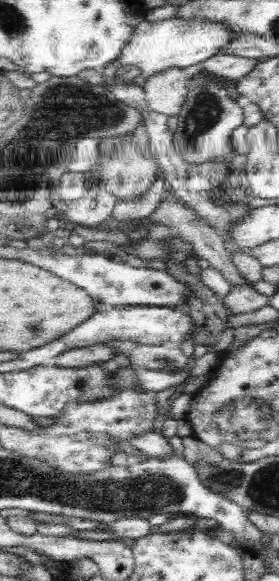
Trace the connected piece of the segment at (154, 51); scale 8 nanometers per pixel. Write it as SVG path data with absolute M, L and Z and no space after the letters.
M174 16L165 20L153 22L143 21L135 27L135 32L129 37L129 44L117 62L112 63L107 70L113 72L116 67L128 65L137 67L143 78L151 77L154 73L170 67L186 69L199 65L205 60L212 59L225 52L243 32L228 24L227 20L207 20L201 16L179 17Z

